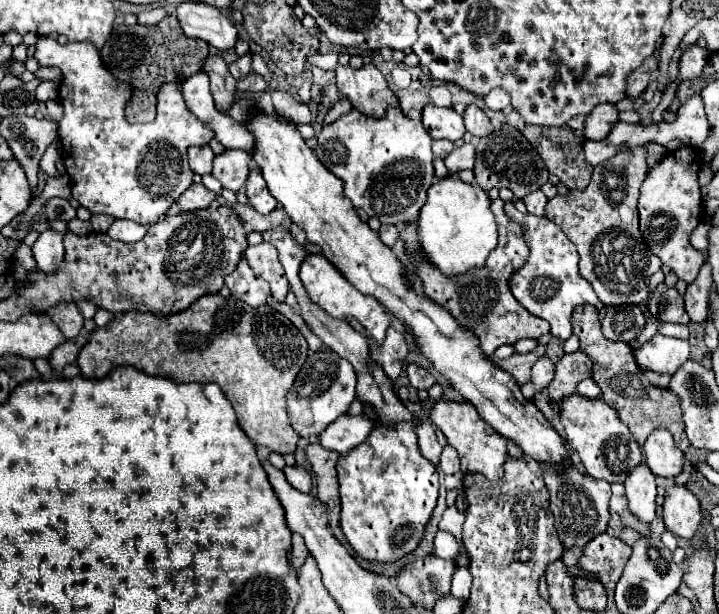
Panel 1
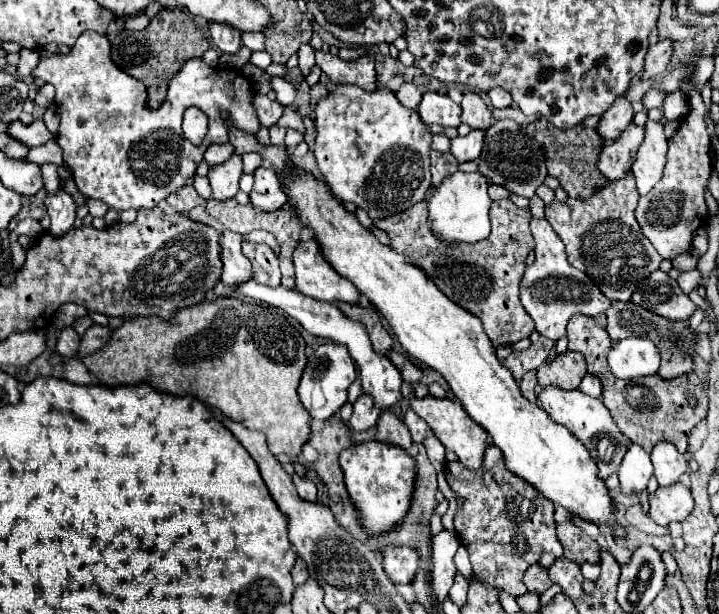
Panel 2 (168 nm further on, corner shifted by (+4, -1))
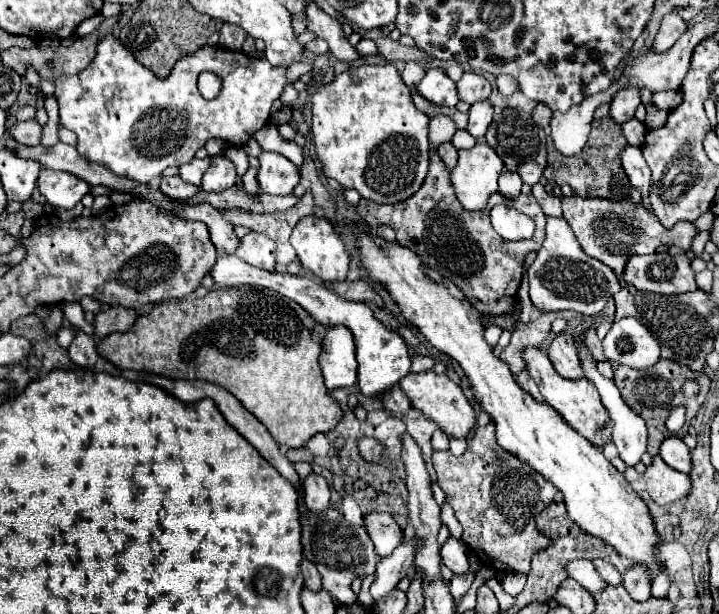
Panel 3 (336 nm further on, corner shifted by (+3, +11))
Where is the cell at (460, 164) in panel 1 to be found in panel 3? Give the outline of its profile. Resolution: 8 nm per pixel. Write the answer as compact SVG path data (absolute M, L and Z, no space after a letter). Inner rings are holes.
M477 102L469 110L469 122L467 122L467 132L473 138L483 138L487 132L487 126L491 124L493 118L493 108L489 102Z

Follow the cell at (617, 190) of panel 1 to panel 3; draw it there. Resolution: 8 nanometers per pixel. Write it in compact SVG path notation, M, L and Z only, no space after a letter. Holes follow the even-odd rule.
M573 194L569 198L563 198L561 204L563 204L563 218L575 232L583 252L607 264L619 276L619 280L623 278L629 256L653 254L659 246L677 246L681 250L689 250L691 240L697 234L691 222L681 222L675 224L671 230L665 230L659 224L659 220L649 210L645 210L643 204L635 204L631 198L605 200L605 198L581 198Z

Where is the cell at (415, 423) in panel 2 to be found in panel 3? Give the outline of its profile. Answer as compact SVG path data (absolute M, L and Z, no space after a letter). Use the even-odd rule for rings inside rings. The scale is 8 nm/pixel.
M399 386L389 390L385 396L381 396L381 400L383 400L383 406L395 416L403 416L409 410L413 410L413 406L409 404L409 398L405 396L405 392Z

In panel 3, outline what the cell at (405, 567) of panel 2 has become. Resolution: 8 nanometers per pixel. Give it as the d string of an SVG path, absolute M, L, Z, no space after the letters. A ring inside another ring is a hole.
M373 512L373 514L365 516L365 524L367 524L367 532L375 544L375 552L381 558L389 556L393 552L393 548L397 548L397 544L401 544L401 540L403 540L403 530L393 520L393 516L389 516L387 512Z

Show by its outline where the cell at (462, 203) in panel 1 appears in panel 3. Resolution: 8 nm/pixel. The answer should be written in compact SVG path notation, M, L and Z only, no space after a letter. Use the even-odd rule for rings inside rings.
M487 144L459 150L459 162L451 170L451 184L461 206L467 212L481 212L489 196L497 192L497 178L503 170L501 158Z

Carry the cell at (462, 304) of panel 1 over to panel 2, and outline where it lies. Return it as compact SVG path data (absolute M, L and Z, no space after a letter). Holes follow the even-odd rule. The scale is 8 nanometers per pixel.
M428 200L414 204L398 216L372 222L390 236L392 250L412 258L412 262L422 268L452 302L478 316L484 324L486 336L494 348L498 348L528 338L530 332L534 332L534 324L520 302L520 280L526 268L524 262L534 250L530 218L530 208L518 208L512 200L494 200L490 208L490 236L476 244L462 242L452 246L446 246L444 240L432 232L428 222Z

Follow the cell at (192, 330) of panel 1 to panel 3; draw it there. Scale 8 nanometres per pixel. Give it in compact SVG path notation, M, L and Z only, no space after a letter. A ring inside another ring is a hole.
M241 286L241 290L237 288L221 288L221 290L211 290L205 298L183 298L183 300L173 300L173 302L163 302L163 304L155 304L151 308L149 314L141 314L137 316L133 328L129 332L117 332L117 334L109 334L103 340L97 342L97 352L99 356L103 356L105 360L109 360L113 366L117 366L119 370L137 370L137 372L149 372L149 374L157 374L157 376L165 376L165 378L177 378L177 380L205 380L205 382L213 382L217 386L223 386L225 390L229 390L255 418L259 418L271 432L273 440L277 444L289 446L289 448L301 448L307 444L307 440L317 434L317 432L327 432L331 430L339 420L341 420L341 408L339 404L327 394L325 386L323 386L323 376L321 370L317 366L317 358L321 352L321 344L313 342L311 332L301 324L299 316L295 314L295 310L281 300L281 296L273 290L263 290L263 288L253 288L253 286Z

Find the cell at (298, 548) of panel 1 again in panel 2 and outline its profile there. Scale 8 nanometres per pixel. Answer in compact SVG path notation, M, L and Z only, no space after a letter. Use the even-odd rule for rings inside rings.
M296 560L294 568L292 568L292 578L294 578L296 586L300 586L300 584L304 584L308 580L308 570L306 570L304 560Z

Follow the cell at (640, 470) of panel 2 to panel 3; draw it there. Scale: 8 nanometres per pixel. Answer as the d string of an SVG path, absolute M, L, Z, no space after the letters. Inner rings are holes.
M583 346L579 350L579 358L583 362L585 376L599 390L601 400L613 420L613 444L617 446L621 460L627 466L635 466L637 462L641 462L641 456L647 450L647 426L643 418L637 416L631 408L627 408L613 380L603 378L595 370L595 360L589 356L589 352Z

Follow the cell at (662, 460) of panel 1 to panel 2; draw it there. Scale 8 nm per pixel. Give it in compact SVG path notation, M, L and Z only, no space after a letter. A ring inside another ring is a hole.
M660 442L652 450L652 464L654 464L654 476L658 478L660 486L670 486L680 480L684 472L688 472L688 460L684 454L676 450L674 444Z

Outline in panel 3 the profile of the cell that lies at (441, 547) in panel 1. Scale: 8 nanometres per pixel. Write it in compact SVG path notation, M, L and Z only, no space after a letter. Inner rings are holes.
M447 538L447 542L441 546L441 560L453 574L461 574L469 570L465 550L467 546L461 540L453 540L453 538Z

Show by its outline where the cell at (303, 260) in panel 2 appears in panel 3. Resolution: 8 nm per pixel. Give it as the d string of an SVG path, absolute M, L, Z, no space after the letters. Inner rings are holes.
M305 216L297 226L293 228L291 234L291 244L297 252L297 258L301 260L301 266L309 270L313 276L317 276L323 282L339 282L347 278L349 272L349 254L339 240L339 234L335 232L333 224L325 218L315 218L315 216Z

